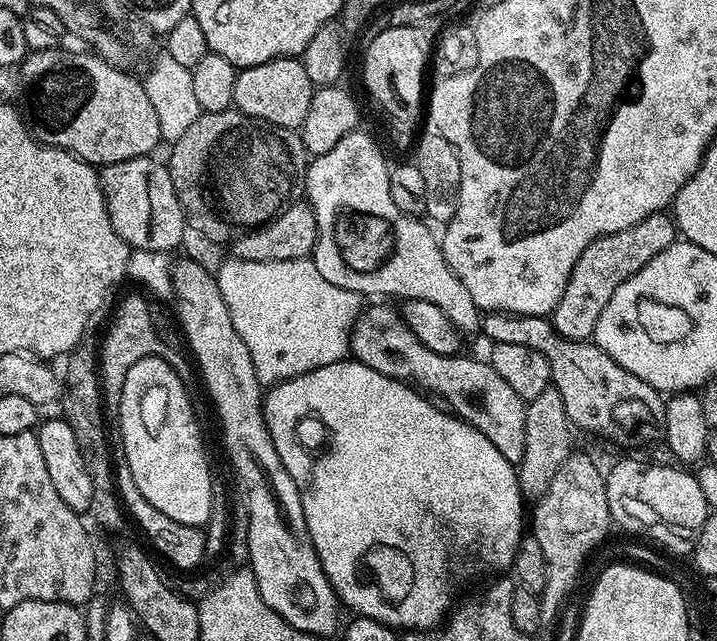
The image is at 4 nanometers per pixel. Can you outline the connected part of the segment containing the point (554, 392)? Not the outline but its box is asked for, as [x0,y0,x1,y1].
[518,387,574,498]

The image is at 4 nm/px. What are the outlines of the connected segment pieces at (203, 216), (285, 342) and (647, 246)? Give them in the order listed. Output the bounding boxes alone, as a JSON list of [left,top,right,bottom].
[[166,110,306,245],[214,258,362,385],[562,212,678,340]]

